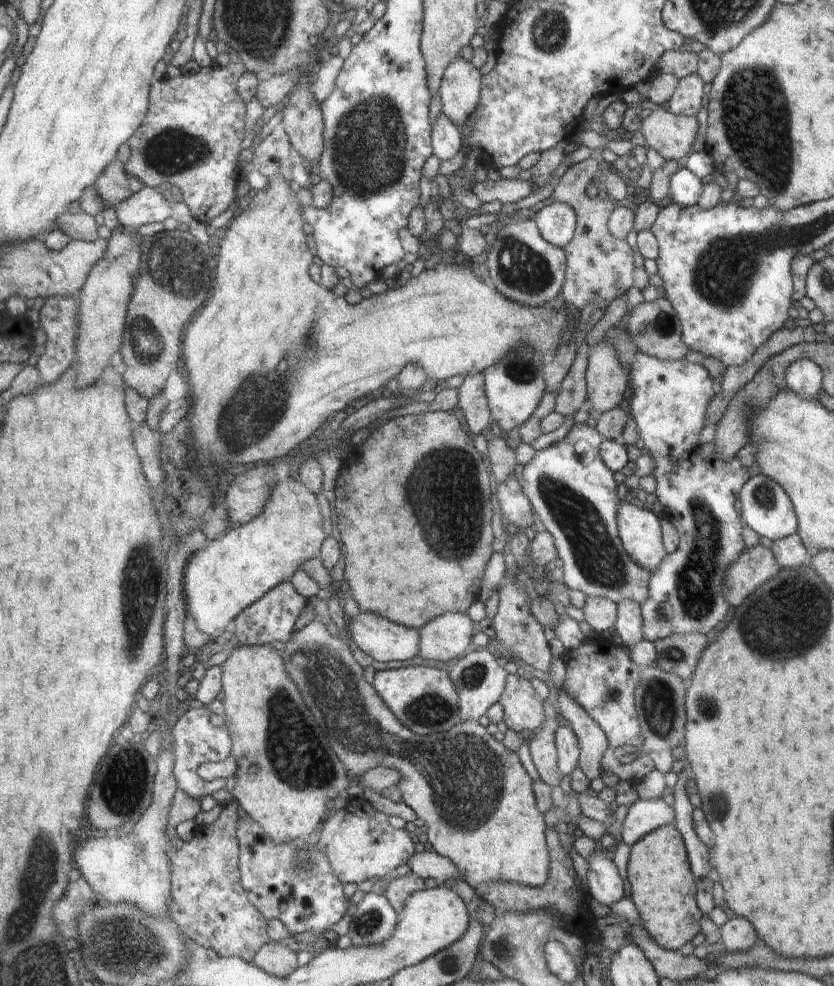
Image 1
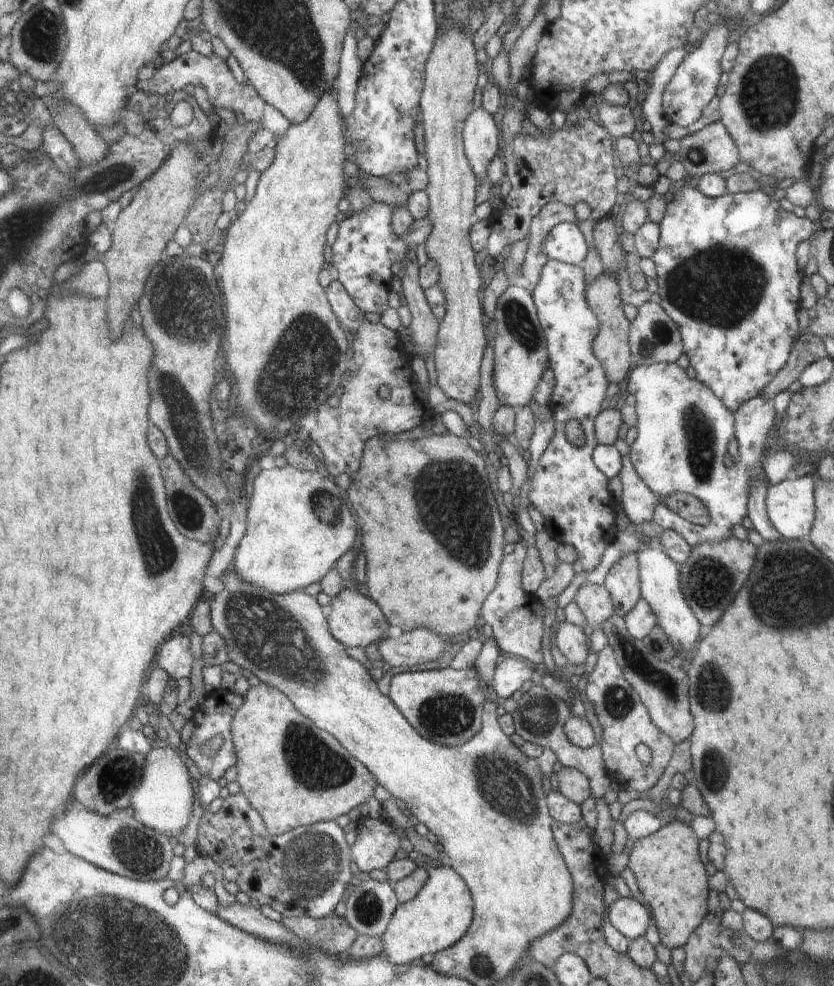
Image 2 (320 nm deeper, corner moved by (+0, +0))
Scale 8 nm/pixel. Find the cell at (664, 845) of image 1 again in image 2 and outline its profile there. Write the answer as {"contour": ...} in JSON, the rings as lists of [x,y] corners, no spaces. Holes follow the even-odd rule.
{"contour":[[[674,820],[662,823],[656,832],[639,838],[630,850],[627,866],[634,873],[646,904],[650,904],[652,914],[655,914],[660,942],[671,949],[679,946],[686,948],[692,942],[691,934],[712,912],[712,874],[708,874],[708,862],[704,862],[704,853],[700,854],[700,839],[690,825]]]}

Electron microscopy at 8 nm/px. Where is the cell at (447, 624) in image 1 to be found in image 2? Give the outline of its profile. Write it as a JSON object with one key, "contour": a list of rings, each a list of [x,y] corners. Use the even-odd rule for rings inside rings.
{"contour":[[[420,627],[412,631],[400,631],[397,637],[385,638],[378,643],[378,650],[383,658],[381,662],[389,667],[416,666],[436,660],[442,654],[444,644],[435,632]]]}

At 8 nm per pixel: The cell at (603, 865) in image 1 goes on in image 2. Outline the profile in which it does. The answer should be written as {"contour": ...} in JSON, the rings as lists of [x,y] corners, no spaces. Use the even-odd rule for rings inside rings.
{"contour":[[[620,897],[608,911],[608,920],[612,926],[621,932],[626,938],[634,939],[644,936],[650,924],[648,910],[640,904],[640,901]]]}

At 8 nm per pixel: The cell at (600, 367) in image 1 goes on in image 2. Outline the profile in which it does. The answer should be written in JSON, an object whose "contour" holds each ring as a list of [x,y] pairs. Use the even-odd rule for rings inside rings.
{"contour":[[[604,272],[587,285],[586,297],[589,306],[600,322],[600,334],[597,335],[596,340],[593,342],[594,353],[603,364],[607,372],[607,378],[612,379],[612,382],[620,383],[620,380],[624,380],[628,376],[631,351],[628,350],[628,326],[631,326],[631,324],[626,320],[626,316],[622,312],[620,286],[610,276],[610,272]]]}

